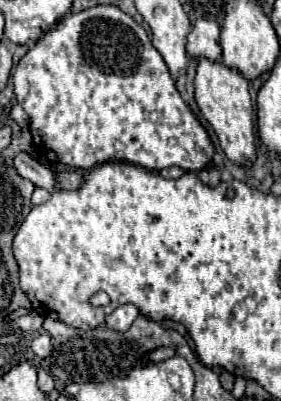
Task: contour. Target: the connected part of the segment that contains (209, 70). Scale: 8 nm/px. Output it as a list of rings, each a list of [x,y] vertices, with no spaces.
[[[199,57],[195,75],[195,101],[201,115],[215,129],[229,161],[237,165],[251,165],[249,161],[255,161],[255,133],[247,79],[237,69],[231,69],[219,61],[209,61],[207,57]]]

